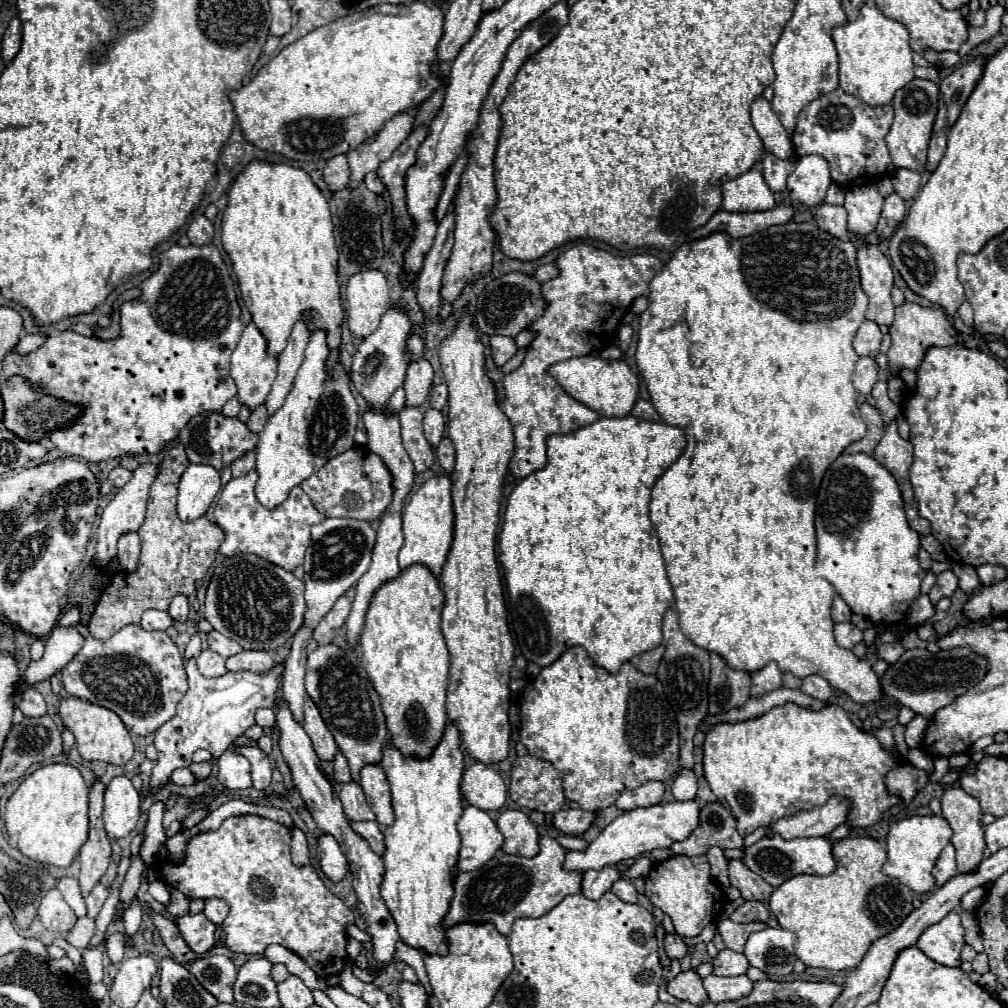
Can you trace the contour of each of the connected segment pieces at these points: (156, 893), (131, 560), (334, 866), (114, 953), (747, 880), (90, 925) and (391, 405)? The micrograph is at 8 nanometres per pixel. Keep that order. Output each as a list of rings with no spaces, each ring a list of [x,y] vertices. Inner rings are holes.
[[[159,879],[149,882],[148,892],[150,895],[153,895],[159,903],[163,903],[163,905],[167,905],[169,903],[169,891],[167,891],[167,887],[165,887],[165,883],[163,881],[159,881]]]
[[[127,533],[127,535],[123,535],[123,539],[119,539],[117,561],[125,573],[137,571],[139,553],[141,553],[141,539],[137,533]]]
[[[323,835],[317,843],[317,861],[321,871],[331,881],[341,881],[347,873],[347,859],[339,849],[339,843],[331,835]]]
[[[113,933],[105,939],[107,953],[113,963],[119,963],[123,959],[123,949],[125,949],[125,935],[123,933]]]
[[[729,859],[729,881],[731,885],[735,885],[743,899],[751,901],[751,899],[757,899],[757,901],[767,901],[773,887],[763,879],[759,877],[757,873],[753,873],[741,859]]]
[[[83,917],[83,919],[77,919],[77,923],[75,923],[75,927],[69,931],[69,935],[67,935],[67,941],[73,945],[73,947],[77,947],[77,949],[85,949],[87,947],[87,943],[89,943],[89,939],[93,937],[93,933],[95,933],[95,923],[93,923],[93,919],[87,919],[87,917]]]
[[[399,387],[399,389],[389,397],[389,403],[387,403],[387,407],[383,409],[383,413],[387,413],[387,415],[397,415],[403,407],[405,407],[405,391],[403,391],[403,387]]]

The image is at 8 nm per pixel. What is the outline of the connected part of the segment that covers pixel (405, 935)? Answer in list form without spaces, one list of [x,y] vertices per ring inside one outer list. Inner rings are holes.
[[[449,723],[429,759],[403,757],[391,745],[383,751],[381,759],[395,809],[395,823],[383,829],[387,851],[383,855],[385,879],[381,883],[381,897],[397,923],[401,939],[415,949],[421,947],[427,953],[439,955],[447,953],[445,929],[439,927],[439,919],[443,919],[447,903],[451,903],[451,875],[461,845],[457,821],[463,813],[459,783],[465,763],[459,747],[459,731]]]

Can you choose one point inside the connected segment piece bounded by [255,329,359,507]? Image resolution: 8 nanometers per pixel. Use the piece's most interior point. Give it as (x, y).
(318, 420)

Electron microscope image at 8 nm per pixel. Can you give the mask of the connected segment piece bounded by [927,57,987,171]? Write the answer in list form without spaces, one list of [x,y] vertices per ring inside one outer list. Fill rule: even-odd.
[[[975,57],[973,61],[959,65],[939,83],[939,111],[933,125],[933,137],[929,141],[927,171],[933,171],[939,165],[947,143],[947,131],[951,129],[951,125],[959,117],[959,111],[963,109],[963,103],[979,83],[985,61],[985,57]]]

